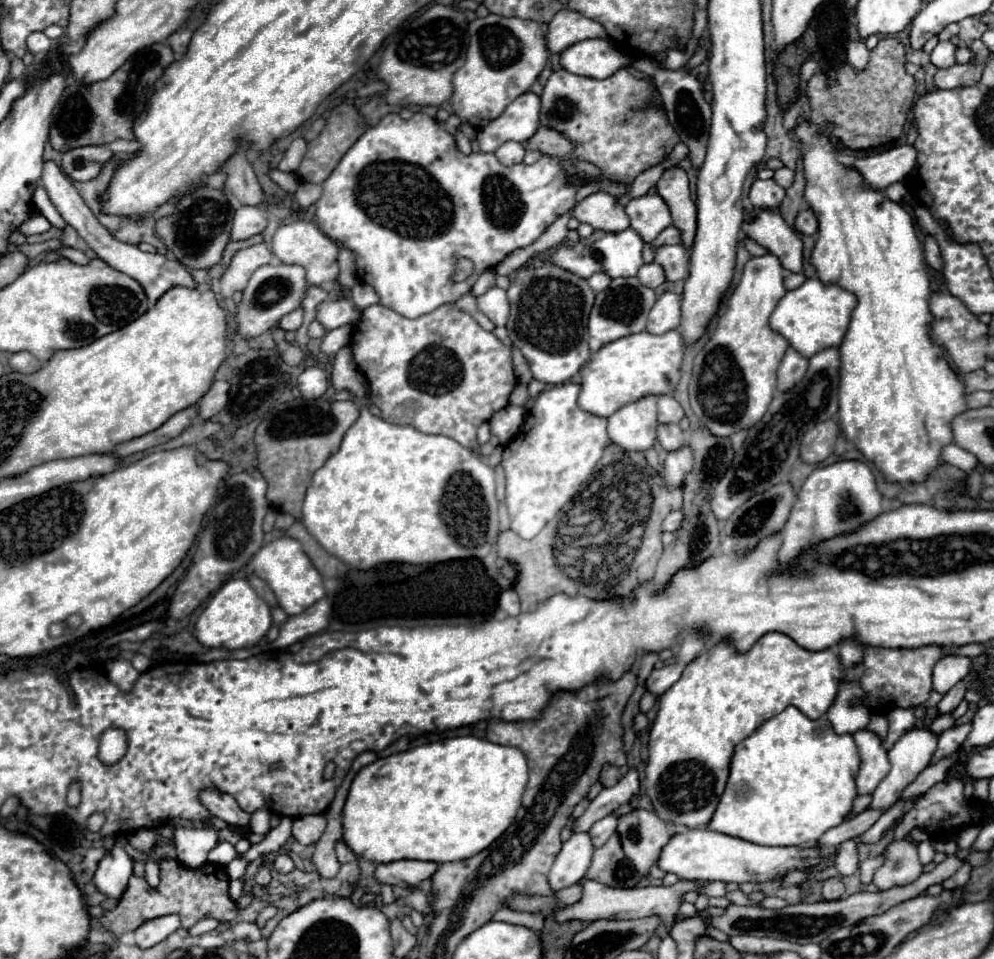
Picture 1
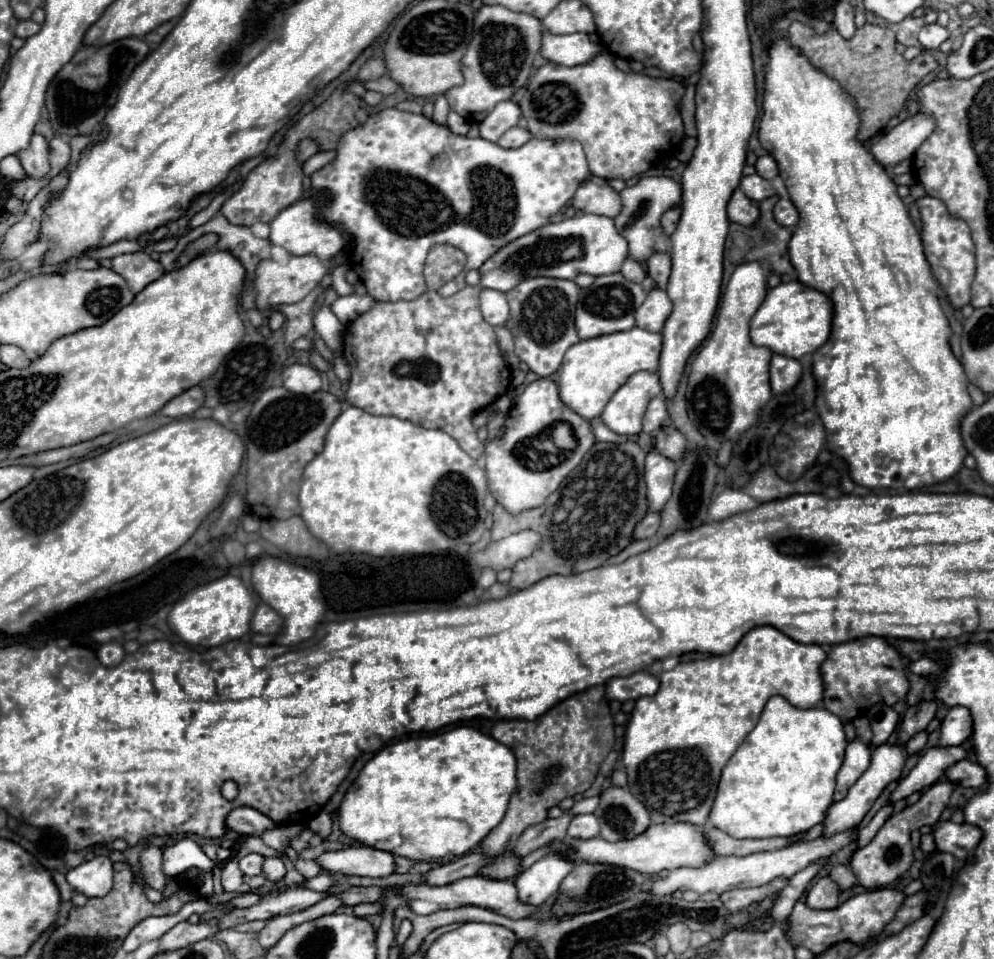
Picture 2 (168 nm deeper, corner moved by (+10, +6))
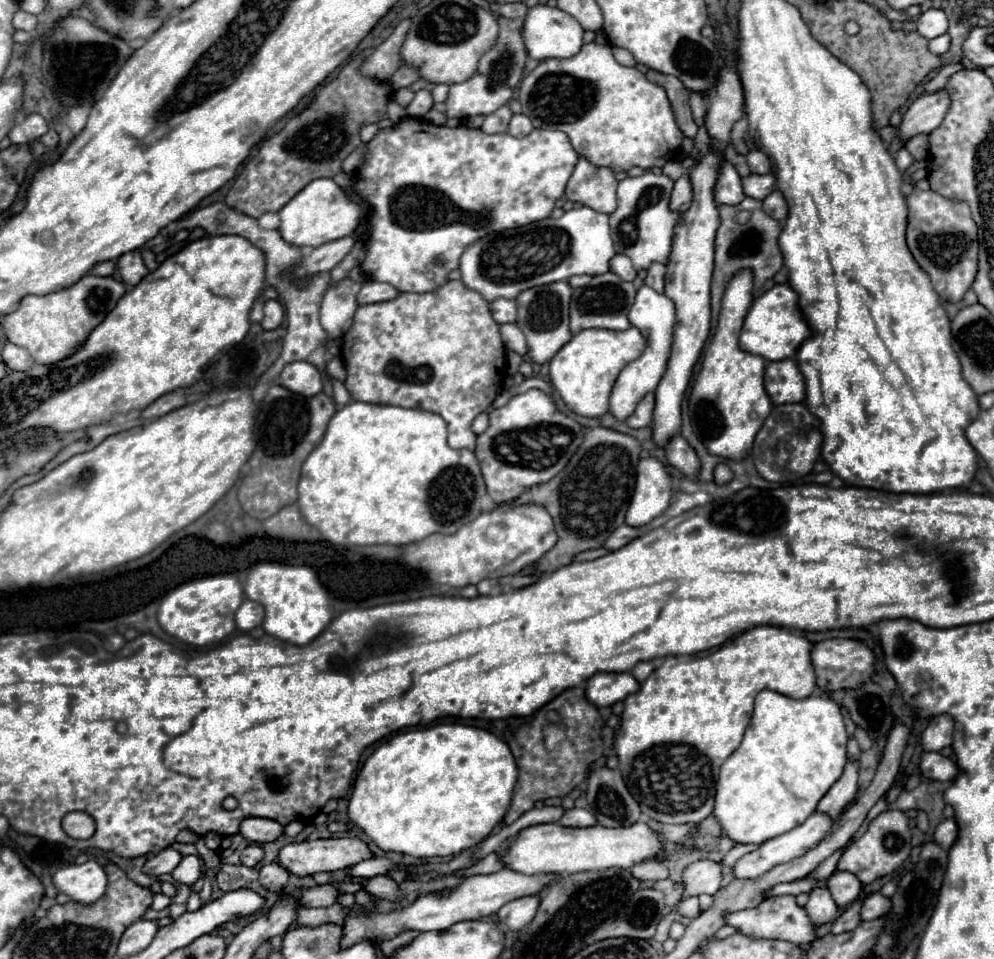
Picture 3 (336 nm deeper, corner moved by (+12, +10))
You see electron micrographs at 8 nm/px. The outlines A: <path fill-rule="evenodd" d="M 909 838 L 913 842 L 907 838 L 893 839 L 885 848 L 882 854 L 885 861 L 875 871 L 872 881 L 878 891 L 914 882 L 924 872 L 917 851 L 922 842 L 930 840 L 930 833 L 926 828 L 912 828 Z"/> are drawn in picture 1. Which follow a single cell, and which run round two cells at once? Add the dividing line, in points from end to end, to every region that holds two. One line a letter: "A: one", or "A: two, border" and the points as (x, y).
A: one

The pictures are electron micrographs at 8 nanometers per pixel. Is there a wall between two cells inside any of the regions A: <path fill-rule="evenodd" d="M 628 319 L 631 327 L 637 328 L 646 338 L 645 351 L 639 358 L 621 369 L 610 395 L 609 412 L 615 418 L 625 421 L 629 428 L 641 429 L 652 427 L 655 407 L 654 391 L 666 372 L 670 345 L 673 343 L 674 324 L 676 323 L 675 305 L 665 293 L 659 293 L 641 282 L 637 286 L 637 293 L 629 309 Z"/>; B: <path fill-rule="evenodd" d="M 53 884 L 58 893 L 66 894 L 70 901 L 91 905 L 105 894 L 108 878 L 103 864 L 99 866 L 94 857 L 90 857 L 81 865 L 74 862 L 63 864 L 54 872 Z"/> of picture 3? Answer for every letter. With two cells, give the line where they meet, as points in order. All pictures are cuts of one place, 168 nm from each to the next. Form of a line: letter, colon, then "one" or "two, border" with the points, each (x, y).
A: two, border (653, 393), (647, 393), (623, 420)
B: one

